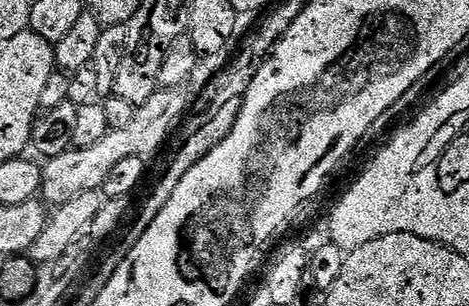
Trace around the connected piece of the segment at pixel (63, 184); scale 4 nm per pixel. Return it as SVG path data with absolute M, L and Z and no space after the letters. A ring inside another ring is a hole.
M160 89L149 99L149 103L138 106L133 119L128 126L121 129L112 129L93 147L77 149L67 148L63 154L46 158L40 175L38 196L48 206L58 207L69 203L77 195L94 193L102 190L105 179L121 159L142 157L150 159L159 148L167 141L167 136L174 134L179 129L187 112L187 101L183 98L184 90ZM185 112L185 113L183 113ZM47 165L47 166L45 166Z

